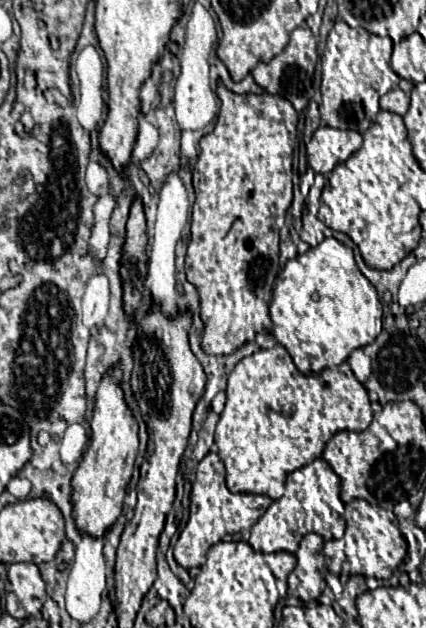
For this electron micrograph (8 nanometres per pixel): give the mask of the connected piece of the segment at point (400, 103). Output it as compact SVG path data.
M394 88L380 98L380 108L394 112L398 116L404 116L408 112L408 106L410 106L410 96L404 94L400 88Z

